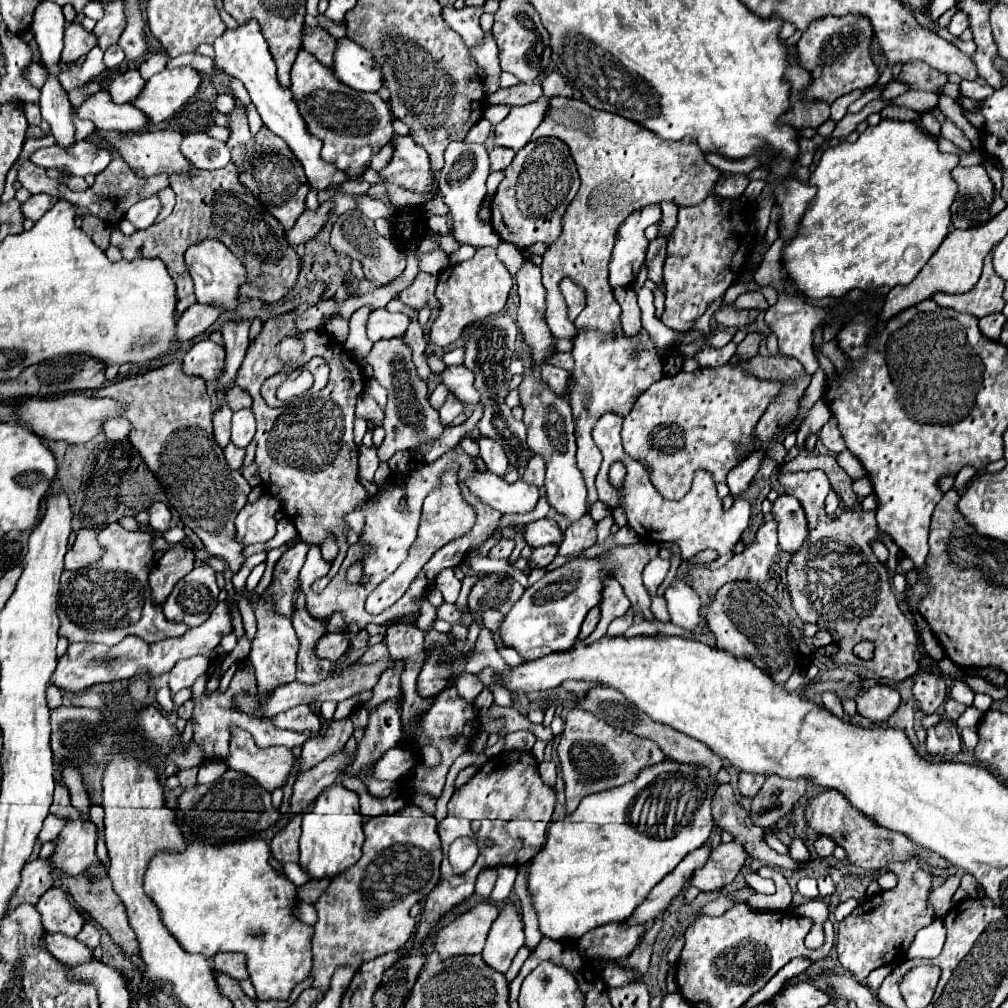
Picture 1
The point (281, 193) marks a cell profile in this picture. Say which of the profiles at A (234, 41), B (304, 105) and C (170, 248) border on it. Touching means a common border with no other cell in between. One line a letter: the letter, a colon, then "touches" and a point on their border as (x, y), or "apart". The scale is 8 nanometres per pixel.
A: touches (292, 152)
B: apart
C: touches (256, 197)

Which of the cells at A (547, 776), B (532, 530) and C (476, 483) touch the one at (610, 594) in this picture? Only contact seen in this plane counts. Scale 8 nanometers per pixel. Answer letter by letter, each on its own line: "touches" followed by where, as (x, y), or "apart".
A: apart
B: apart
C: apart

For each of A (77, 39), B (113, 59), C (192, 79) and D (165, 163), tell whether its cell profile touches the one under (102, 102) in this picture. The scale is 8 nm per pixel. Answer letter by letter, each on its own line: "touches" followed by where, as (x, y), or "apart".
A: apart
B: apart
C: touches (142, 112)
D: touches (120, 132)

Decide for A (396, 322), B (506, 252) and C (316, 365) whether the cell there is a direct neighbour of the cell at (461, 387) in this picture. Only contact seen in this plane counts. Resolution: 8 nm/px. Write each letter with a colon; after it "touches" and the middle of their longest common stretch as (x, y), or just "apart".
A: apart
B: apart
C: apart

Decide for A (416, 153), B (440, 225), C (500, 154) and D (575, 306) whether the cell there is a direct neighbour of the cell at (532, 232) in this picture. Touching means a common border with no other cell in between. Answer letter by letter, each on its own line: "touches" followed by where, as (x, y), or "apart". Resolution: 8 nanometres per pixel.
A: apart
B: apart
C: touches (511, 161)
D: apart

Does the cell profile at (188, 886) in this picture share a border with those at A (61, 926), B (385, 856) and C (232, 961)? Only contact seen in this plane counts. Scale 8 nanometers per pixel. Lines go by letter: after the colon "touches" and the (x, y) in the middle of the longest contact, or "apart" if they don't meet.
A: apart
B: touches (310, 950)
C: touches (235, 952)

